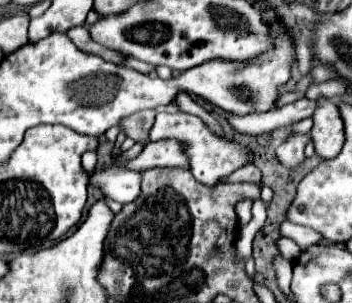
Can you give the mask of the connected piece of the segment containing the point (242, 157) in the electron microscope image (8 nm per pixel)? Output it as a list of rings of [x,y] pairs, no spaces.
[[[157,113],[155,123],[149,131],[149,141],[161,141],[161,139],[177,139],[183,143],[183,153],[189,159],[189,169],[193,177],[203,185],[215,185],[219,179],[231,175],[235,169],[253,163],[253,151],[237,141],[225,139],[215,135],[197,115],[189,113]]]

